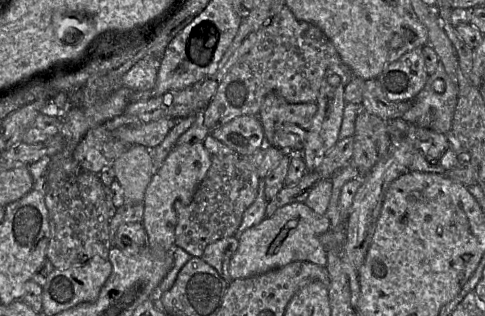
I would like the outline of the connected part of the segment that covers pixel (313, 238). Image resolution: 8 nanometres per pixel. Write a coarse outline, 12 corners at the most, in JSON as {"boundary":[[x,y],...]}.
{"boundary":[[287,204],[245,230],[232,280],[327,265],[330,220]]}

